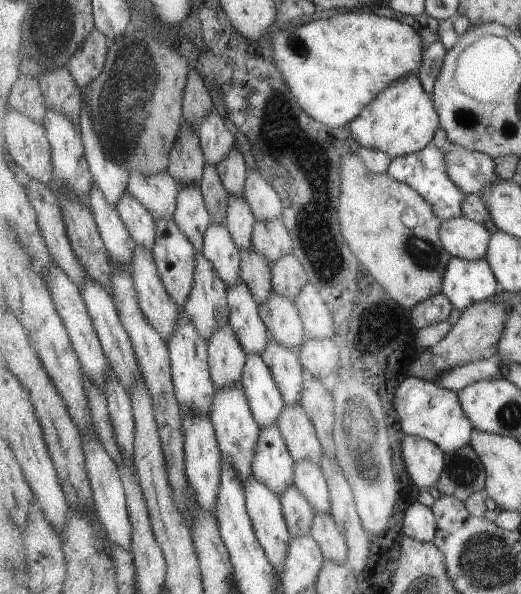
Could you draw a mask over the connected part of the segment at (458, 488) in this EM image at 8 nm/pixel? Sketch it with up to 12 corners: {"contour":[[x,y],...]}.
{"contour":[[471,444],[446,453],[435,485],[467,501],[486,488],[486,467]]}

